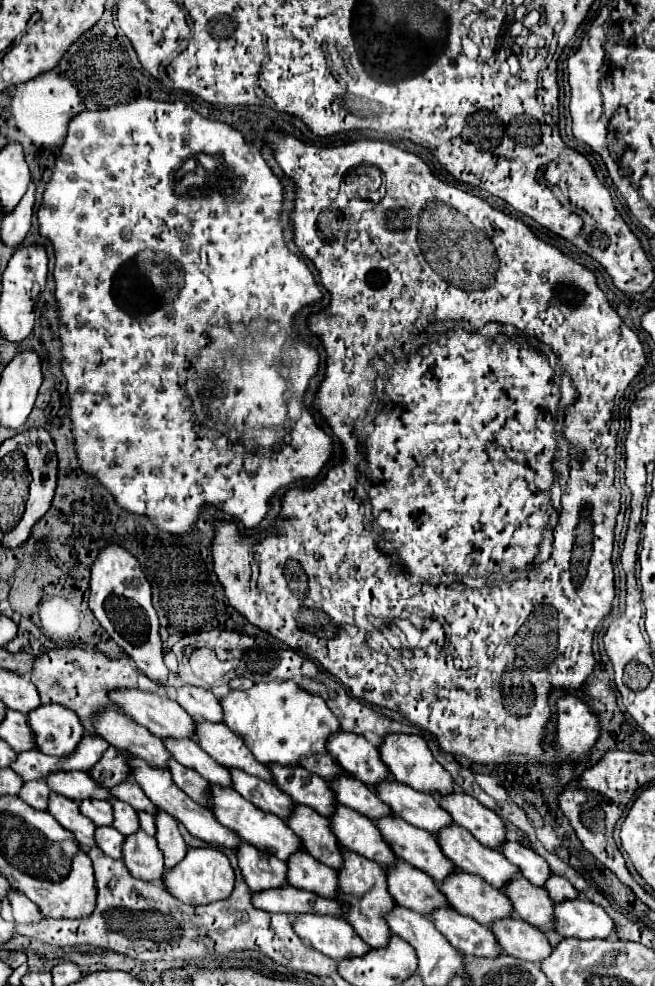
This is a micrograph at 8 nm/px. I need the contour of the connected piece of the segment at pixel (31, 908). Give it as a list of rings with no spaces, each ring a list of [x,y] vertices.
[[[15,892],[9,896],[11,900],[11,908],[13,908],[13,916],[15,916],[15,922],[19,924],[27,924],[27,922],[39,922],[39,918],[43,916],[41,910],[29,900],[25,898],[21,892]]]

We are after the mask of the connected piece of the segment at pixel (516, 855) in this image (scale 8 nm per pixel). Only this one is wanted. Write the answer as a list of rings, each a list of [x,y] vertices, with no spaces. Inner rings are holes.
[[[507,840],[503,844],[503,854],[511,864],[519,866],[521,874],[535,886],[543,886],[543,882],[547,882],[547,876],[553,874],[549,864],[539,854],[535,854],[531,848],[525,848],[519,842]]]

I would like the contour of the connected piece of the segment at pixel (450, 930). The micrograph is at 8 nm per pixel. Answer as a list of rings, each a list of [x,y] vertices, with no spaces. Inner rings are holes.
[[[439,908],[433,912],[433,922],[437,930],[465,956],[473,958],[497,958],[503,954],[493,930],[459,914],[453,908]]]

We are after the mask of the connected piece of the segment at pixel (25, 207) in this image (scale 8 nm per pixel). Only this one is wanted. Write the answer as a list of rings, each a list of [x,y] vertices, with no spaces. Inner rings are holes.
[[[35,182],[29,184],[19,206],[15,206],[15,210],[11,214],[5,214],[1,220],[1,240],[5,244],[15,246],[25,238],[25,234],[31,228],[33,204],[35,204]]]

